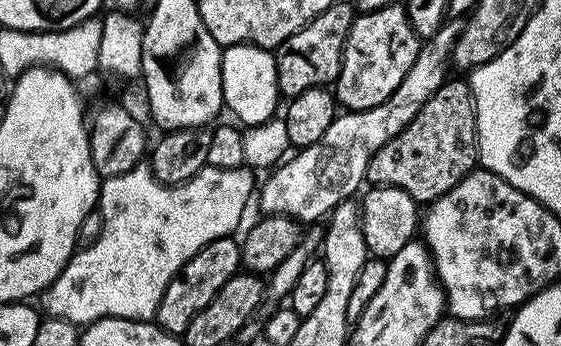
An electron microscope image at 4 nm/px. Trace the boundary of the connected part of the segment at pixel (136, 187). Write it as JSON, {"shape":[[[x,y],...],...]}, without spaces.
{"shape":[[[147,164],[134,166],[117,177],[103,178],[98,211],[102,215],[102,231],[90,247],[73,253],[66,267],[44,290],[43,312],[50,317],[61,317],[78,327],[94,323],[103,317],[125,317],[135,321],[152,321],[162,299],[162,291],[176,276],[176,272],[214,239],[233,236],[244,217],[248,200],[253,200],[255,181],[253,170],[247,167],[223,169],[207,164],[198,175],[181,185],[163,185]]]}

